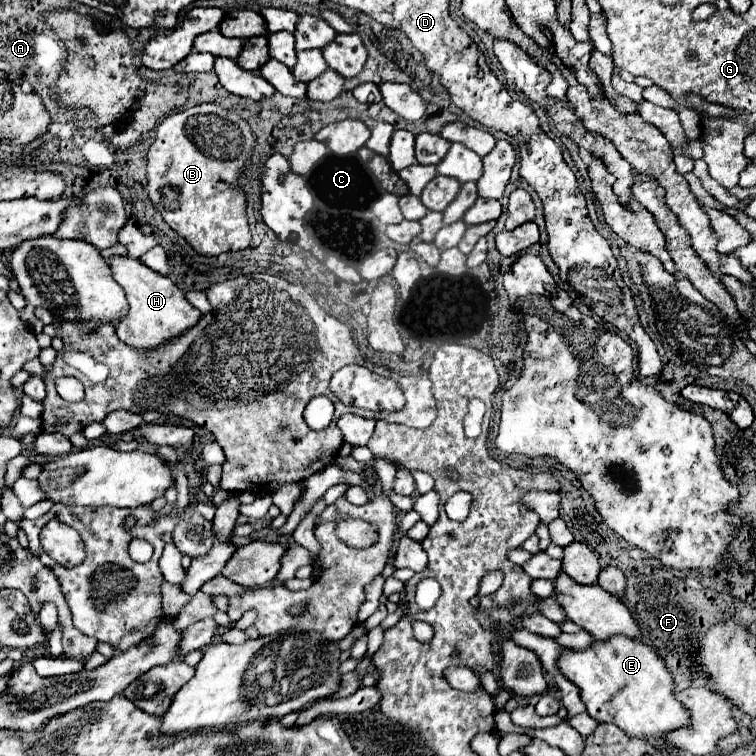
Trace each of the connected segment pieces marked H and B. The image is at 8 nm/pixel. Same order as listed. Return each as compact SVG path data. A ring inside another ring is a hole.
M112 256L106 260L112 270L112 278L118 280L128 300L128 314L116 324L116 334L124 344L134 348L156 348L158 344L182 334L200 320L200 312L184 298L184 292L168 278L152 272L146 264L130 256Z
M204 102L204 104L198 104L198 106L192 106L192 108L186 108L182 112L172 112L168 114L156 128L156 140L154 144L150 146L150 152L148 152L148 198L150 202L154 204L156 210L162 212L166 224L176 230L180 236L184 236L184 240L198 252L198 254L206 254L206 256L218 256L222 252L228 252L228 250L244 250L250 246L250 228L248 228L248 218L246 218L246 194L244 190L238 186L238 180L240 176L244 174L246 166L250 164L250 158L252 158L252 150L256 146L256 136L250 128L250 124L238 116L234 110L228 110L228 108L222 108L220 104L216 102Z

